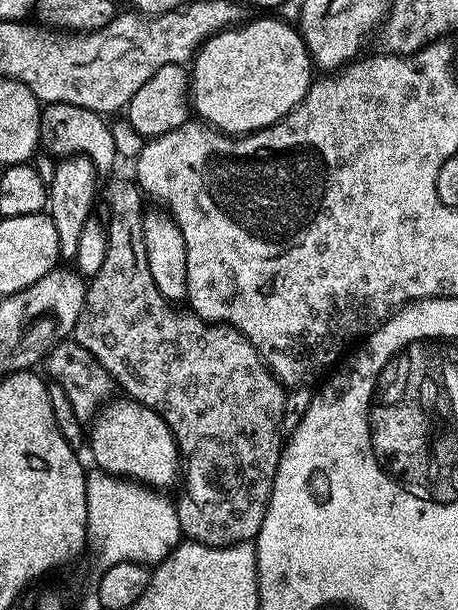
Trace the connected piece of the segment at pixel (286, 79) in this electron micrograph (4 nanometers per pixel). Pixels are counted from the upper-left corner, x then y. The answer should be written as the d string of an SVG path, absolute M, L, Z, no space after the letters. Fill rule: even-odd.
M279 19L246 21L210 35L193 56L189 67L189 103L206 126L224 135L250 135L283 119L305 97L313 82L313 64L303 37L294 26Z

